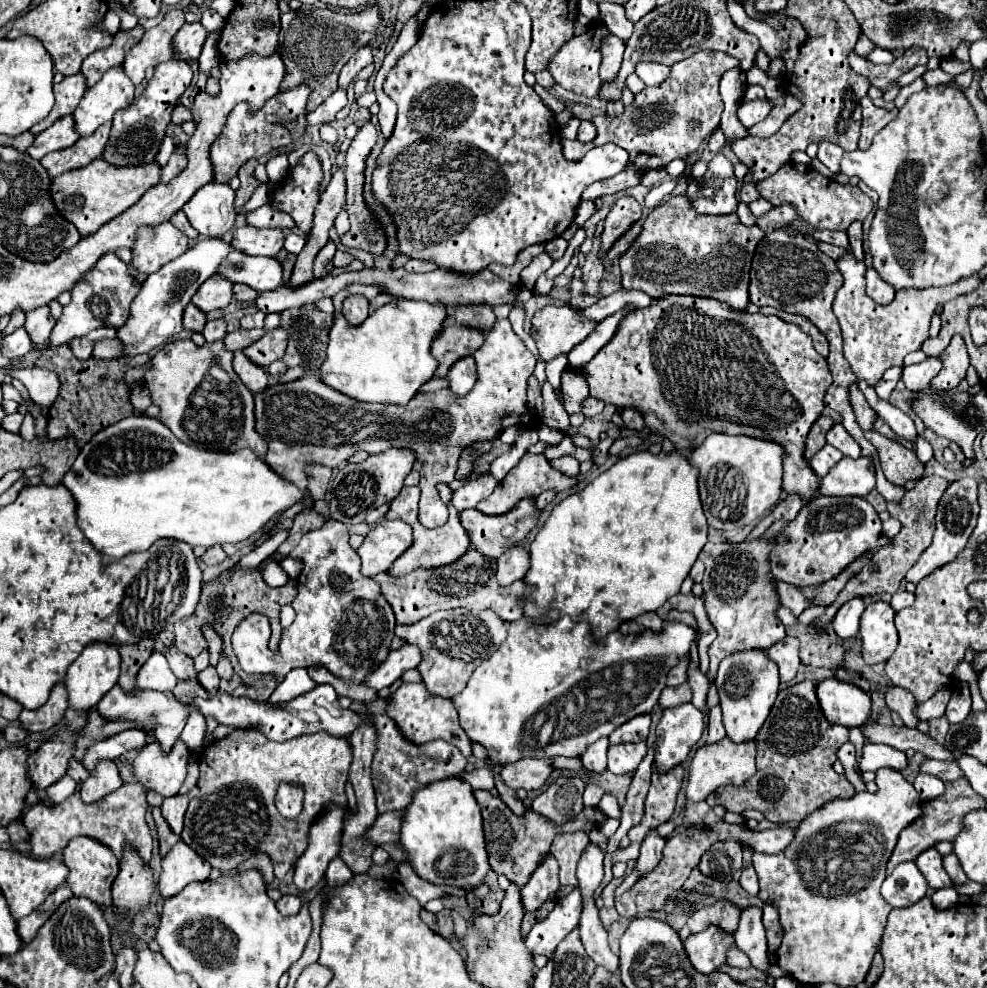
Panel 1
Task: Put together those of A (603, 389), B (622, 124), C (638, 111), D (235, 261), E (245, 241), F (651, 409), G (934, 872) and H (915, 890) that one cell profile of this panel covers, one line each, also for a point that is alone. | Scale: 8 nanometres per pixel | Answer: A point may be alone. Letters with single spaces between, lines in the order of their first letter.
A F
B C
D
E
G
H

